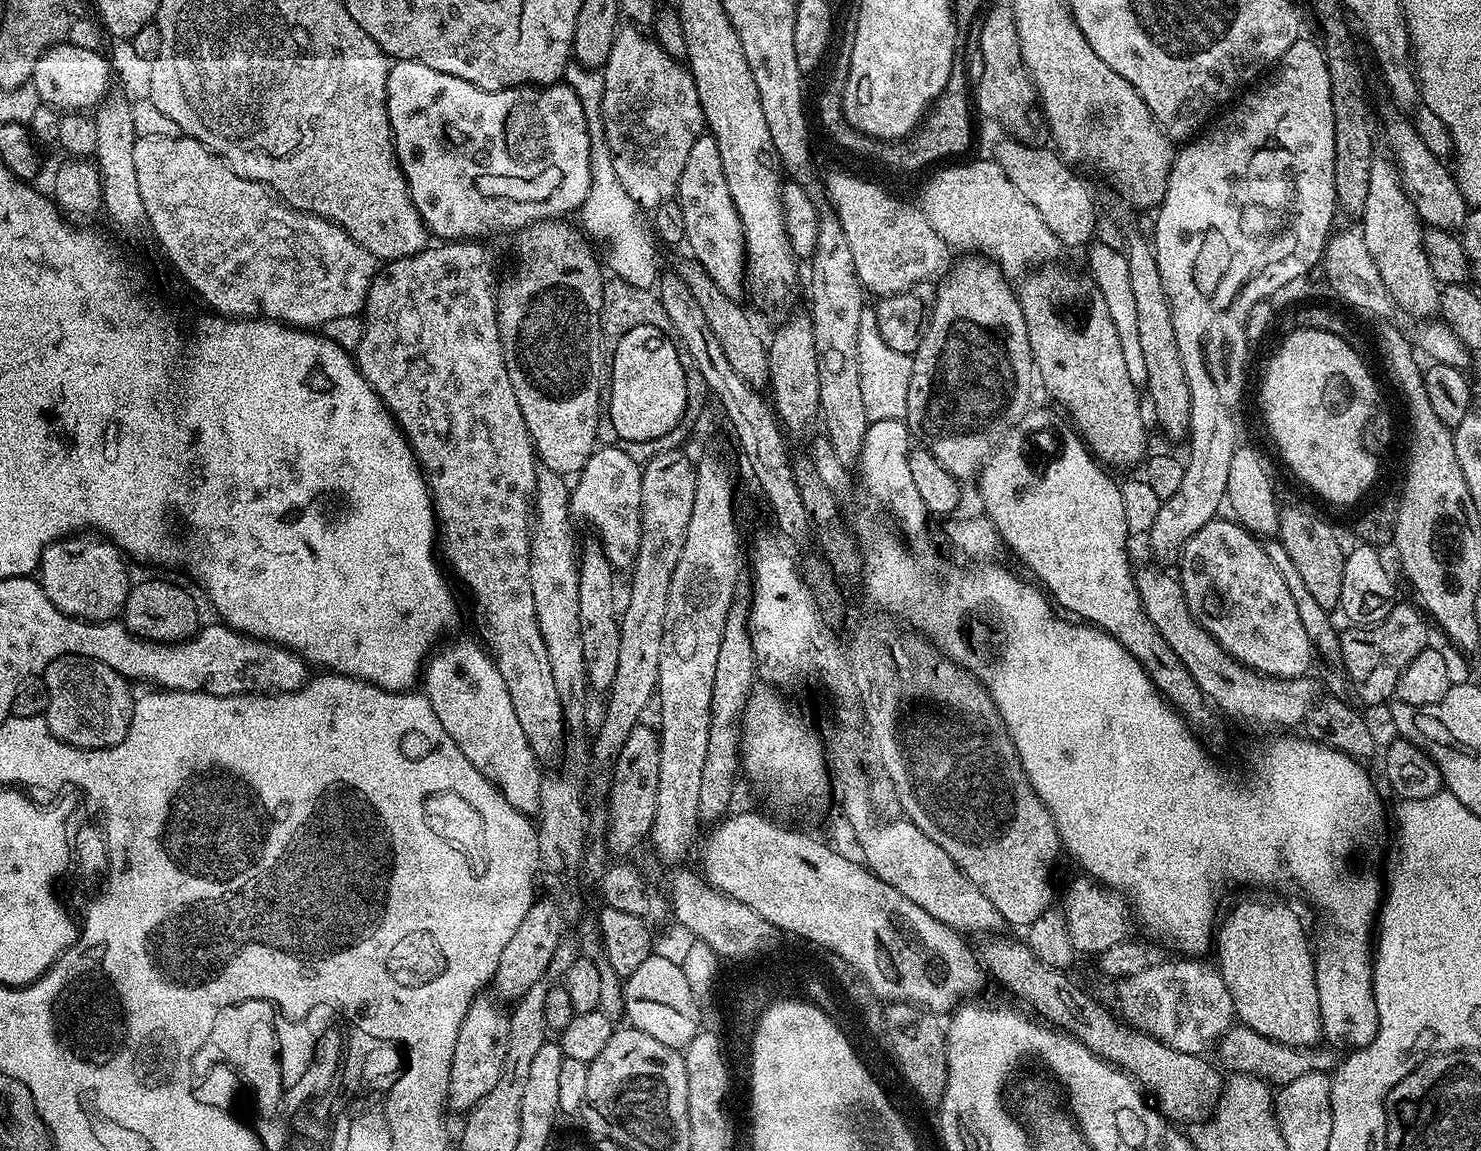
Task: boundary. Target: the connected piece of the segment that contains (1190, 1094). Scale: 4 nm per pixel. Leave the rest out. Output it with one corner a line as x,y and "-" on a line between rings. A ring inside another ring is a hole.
1000,938
989,939
992,940
989,942
989,944
984,944
981,946
981,948
978,948
979,959
982,961
983,967
987,969
987,971
991,974
991,977
993,974
993,976
1004,987
1009,988
1009,990
1012,991
1014,995
1021,996
1022,999
1028,1000
1029,1006
1037,1012
1037,1014
1035,1013
1035,1015
1039,1017
1041,1021
1047,1022
1049,1025
1055,1026
1061,1032
1068,1033
1068,1035
1075,1038
1078,1042
1082,1042
1085,1046
1087,1046
1089,1050
1091,1050
1091,1052
1099,1058
1099,1060
1104,1060
1107,1062
1107,1064
1115,1064
1121,1072
1125,1072
1127,1076
1132,1077
1132,1079
1136,1081
1137,1085
1139,1085
1139,1087
1143,1089
1143,1091
1147,1093
1149,1097
1151,1097
1151,1099
1154,1101
1155,1107
1158,1109
1160,1115
1163,1116
1165,1120
1169,1122
1181,1122
1180,1120
1204,1120
1207,1118
1207,1116
1209,1119
1209,1117
1211,1117
1213,1113
1215,1113
1216,1105
1220,1103
1220,1093
1222,1091
1222,1076
1220,1080
1221,1069
1217,1067
1215,1063
1213,1063
1214,1065
1212,1065
1210,1061
1203,1060
1205,1057
1200,1054
1186,1054
1185,1052
1179,1052
1178,1050
1174,1050
1170,1046
1166,1046
1165,1044
1163,1044
1162,1041
1155,1040
1153,1036
1148,1036
1145,1034
1145,1032
1139,1032
1136,1028
1133,1028
1131,1024
1121,1019
1121,1017
1117,1015
1117,1013
1113,1011
1113,1009
1112,1013
1110,1009
1106,1008
1102,1004
1099,1004
1099,1002
1096,1001
1090,993
1083,992
1083,990
1080,989
1079,986
1076,985
1070,977
1068,977
1069,973
1067,971
1055,968
1054,966
1046,966
1044,962
1039,960
1038,957
1036,957
1035,954
1033,954
1033,952
1028,949
1027,943
1020,942
1020,944
1011,944
1011,942
1008,940
996,939

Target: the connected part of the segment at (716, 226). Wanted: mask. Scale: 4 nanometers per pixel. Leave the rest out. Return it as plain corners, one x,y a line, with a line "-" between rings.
705,134
698,138
698,142
694,142
694,146
690,146
690,155
686,157
686,166
682,166
682,178
680,185
676,188
676,196
682,206
682,218
686,221
686,234
684,235
686,241
686,248
689,248
691,259
698,261
705,267
705,270
710,274
710,278
714,280
719,290
729,296
734,301
741,299
740,295
744,292
744,284
746,288
746,253
744,250
744,227
738,218
738,210
734,206
734,198
730,198
730,186
726,186
726,174
722,174
722,154
718,154
718,142
710,135

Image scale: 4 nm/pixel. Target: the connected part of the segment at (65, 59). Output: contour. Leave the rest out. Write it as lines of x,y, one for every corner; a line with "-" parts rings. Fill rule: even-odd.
67,42
55,44
40,55
38,62
34,62
34,74
30,82
34,90
38,90
41,101
54,109
64,112
95,109
110,90
110,64
102,57
100,52
81,50

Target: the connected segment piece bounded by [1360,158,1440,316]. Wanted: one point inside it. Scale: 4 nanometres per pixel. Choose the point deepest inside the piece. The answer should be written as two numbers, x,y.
1393,233

